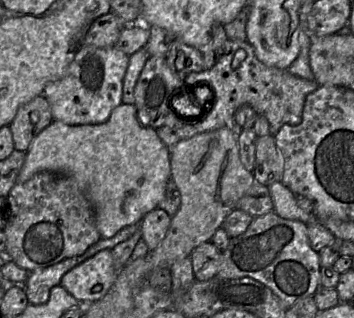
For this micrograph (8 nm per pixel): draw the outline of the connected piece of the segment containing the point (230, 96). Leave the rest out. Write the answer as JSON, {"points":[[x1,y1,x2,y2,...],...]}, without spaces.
{"points":[[229,40,223,46,217,63,210,69,188,74,183,80,190,93,195,96,193,84,207,85,214,96,214,106,208,109,206,117,201,118,196,124,190,125,188,119,180,119,174,126,162,126,156,130,157,135,168,149,176,143,195,136,196,134,217,130,234,125,234,114,242,105,251,106,257,115,264,116,270,127,270,134,275,136,279,129,285,125,297,126,303,117,303,108,306,97,314,92,318,84,314,81,296,77,288,72,262,63,255,55,252,45,246,40]]}

